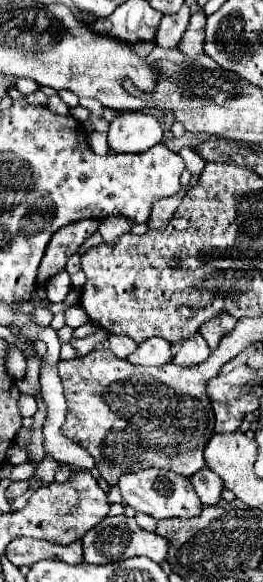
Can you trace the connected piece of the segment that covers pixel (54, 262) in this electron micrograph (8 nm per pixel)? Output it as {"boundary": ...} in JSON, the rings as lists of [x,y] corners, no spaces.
{"boundary":[[[81,219],[81,221],[73,221],[71,225],[59,229],[55,233],[55,237],[51,237],[51,243],[47,245],[45,257],[39,265],[39,275],[37,275],[37,285],[45,287],[47,281],[65,269],[65,263],[69,259],[69,255],[77,253],[77,249],[83,245],[83,241],[95,233],[99,227],[97,219]]]}

